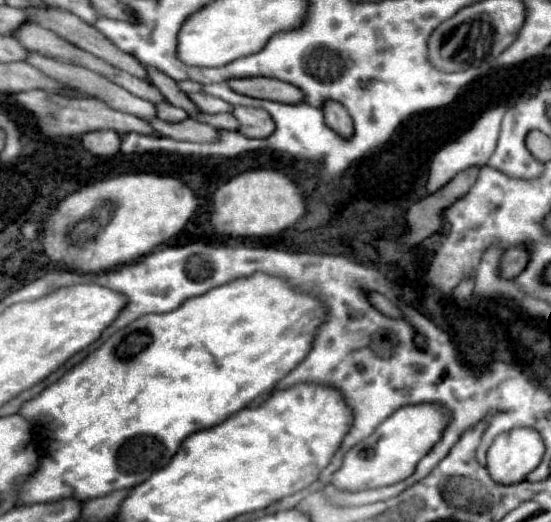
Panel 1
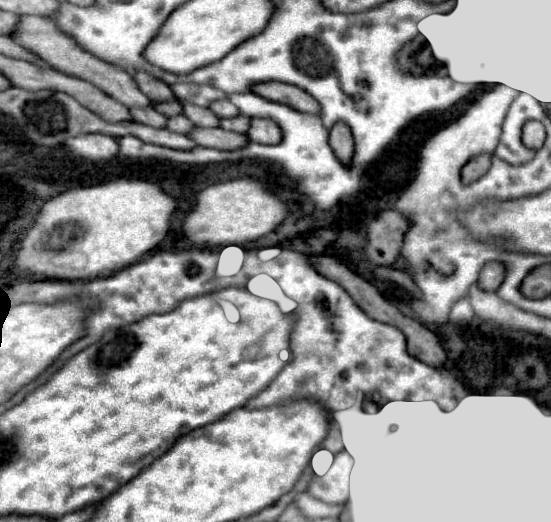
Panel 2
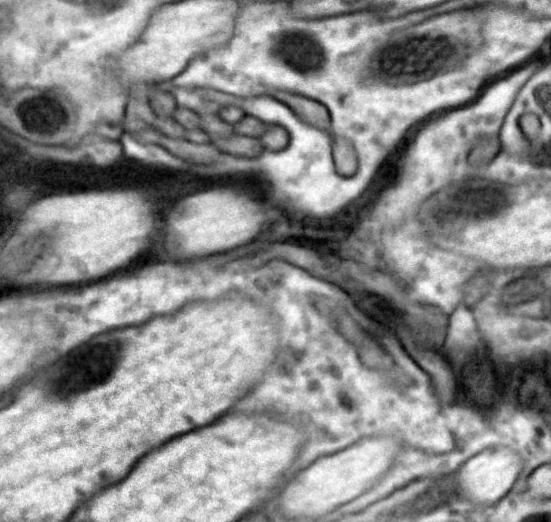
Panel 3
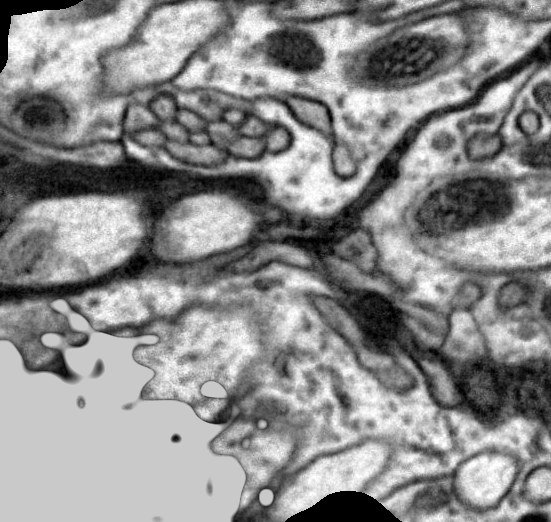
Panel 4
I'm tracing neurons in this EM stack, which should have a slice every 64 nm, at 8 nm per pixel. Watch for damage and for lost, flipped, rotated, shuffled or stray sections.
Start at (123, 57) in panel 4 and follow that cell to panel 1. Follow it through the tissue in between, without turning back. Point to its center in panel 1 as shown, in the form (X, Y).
(239, 26)

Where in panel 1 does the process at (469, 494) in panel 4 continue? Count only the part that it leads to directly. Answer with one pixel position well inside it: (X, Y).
(516, 453)

